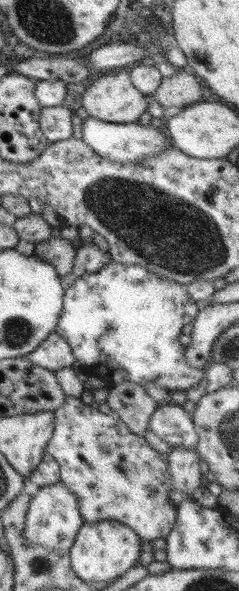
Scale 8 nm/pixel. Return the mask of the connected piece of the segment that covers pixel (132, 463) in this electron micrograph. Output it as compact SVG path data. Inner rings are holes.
M66 395L64 404L53 413L55 427L45 452L59 464L60 481L78 499L83 522L119 520L132 528L142 541L168 536L176 522L177 505L171 499L175 488L168 472L167 456L152 448L144 437L133 433L120 420L117 412L104 414L95 405L87 405L80 398Z

